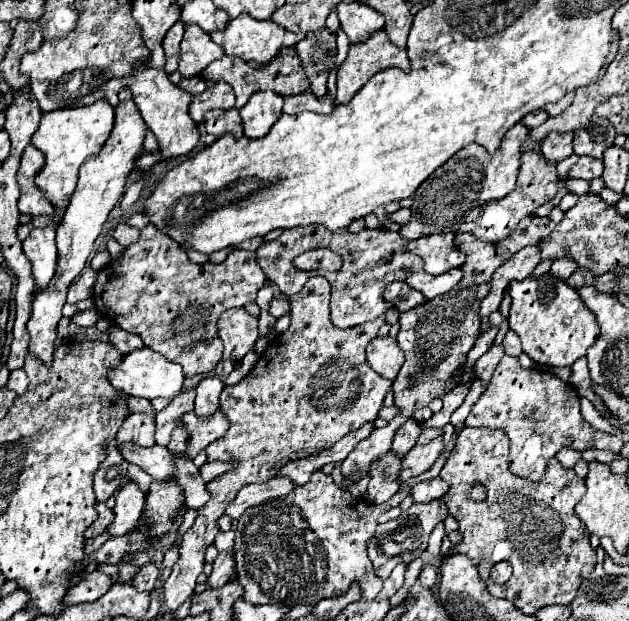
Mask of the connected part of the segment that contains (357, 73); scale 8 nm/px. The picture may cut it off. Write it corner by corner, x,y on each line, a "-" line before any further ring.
383,29
375,31
365,43
351,45
347,59
343,61
343,65
337,71
337,95
335,95
335,103
337,105
349,103
349,97
353,97
375,73
379,73
383,69
389,69
389,67
399,67
403,71
409,71
409,57
407,57
405,49
395,47
393,43
389,43
389,37
387,37
387,33

